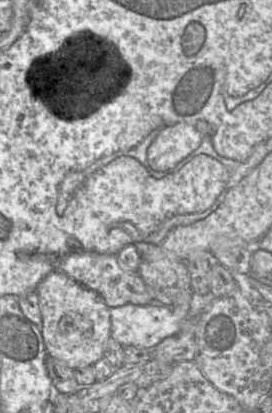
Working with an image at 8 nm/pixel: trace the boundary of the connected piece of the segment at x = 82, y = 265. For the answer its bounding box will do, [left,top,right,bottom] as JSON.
[55,252,154,308]

